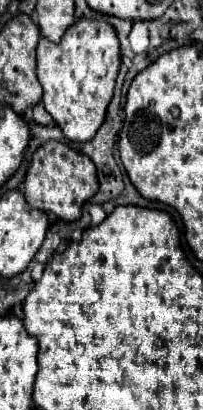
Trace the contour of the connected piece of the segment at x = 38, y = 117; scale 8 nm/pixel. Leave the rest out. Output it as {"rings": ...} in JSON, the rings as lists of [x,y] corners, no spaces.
{"rings":[[[42,103],[34,105],[32,117],[34,117],[34,121],[36,121],[36,123],[40,123],[40,125],[50,125],[50,127],[54,127],[54,119],[52,119],[52,115],[44,109],[44,105],[42,105]]]}

